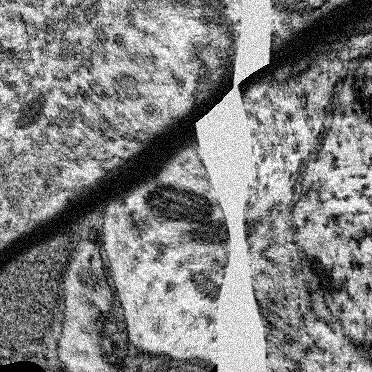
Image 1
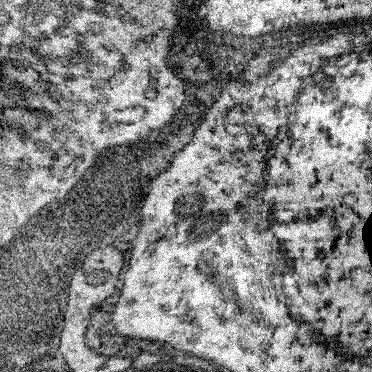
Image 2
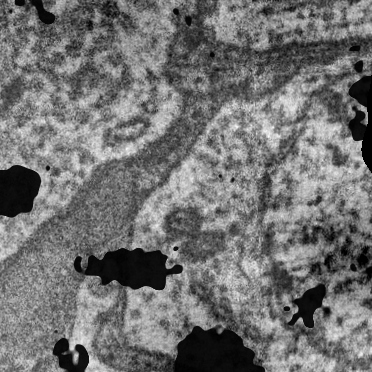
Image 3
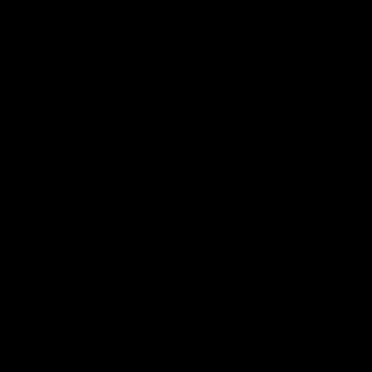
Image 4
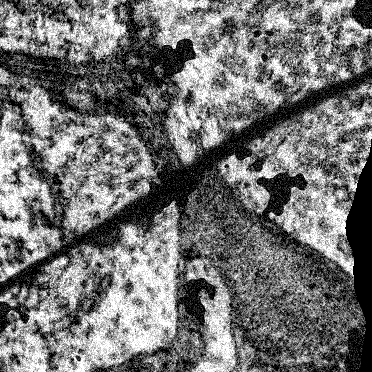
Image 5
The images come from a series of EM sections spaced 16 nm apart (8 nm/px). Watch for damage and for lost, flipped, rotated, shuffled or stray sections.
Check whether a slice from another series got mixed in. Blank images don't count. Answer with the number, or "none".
none

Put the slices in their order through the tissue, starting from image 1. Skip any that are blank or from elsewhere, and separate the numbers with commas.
1, 5, 3, 2

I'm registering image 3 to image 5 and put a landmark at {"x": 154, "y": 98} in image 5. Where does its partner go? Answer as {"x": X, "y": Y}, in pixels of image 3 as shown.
{"x": 188, "y": 81}

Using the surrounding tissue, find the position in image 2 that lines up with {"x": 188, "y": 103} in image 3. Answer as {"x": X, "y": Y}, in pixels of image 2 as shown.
{"x": 188, "y": 92}

